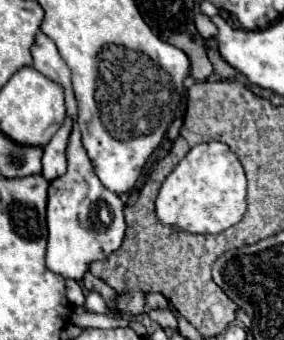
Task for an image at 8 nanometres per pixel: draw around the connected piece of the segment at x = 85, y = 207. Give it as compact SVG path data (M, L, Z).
M74 123L68 145L68 171L54 179L48 189L48 251L46 267L64 279L80 281L92 261L106 259L114 253L124 239L124 203L108 191L96 177L90 159L80 143L80 131Z

